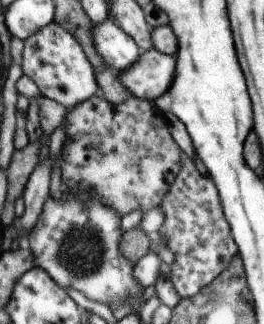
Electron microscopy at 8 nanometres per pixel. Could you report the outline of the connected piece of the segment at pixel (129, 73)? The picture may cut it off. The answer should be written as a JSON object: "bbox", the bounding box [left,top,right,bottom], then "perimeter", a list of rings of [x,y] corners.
{"bbox":[117,48,175,102],"perimeter":[[[155,48],[141,50],[139,59],[127,71],[118,71],[117,79],[132,96],[152,102],[170,88],[175,79],[175,65],[175,56]]]}

